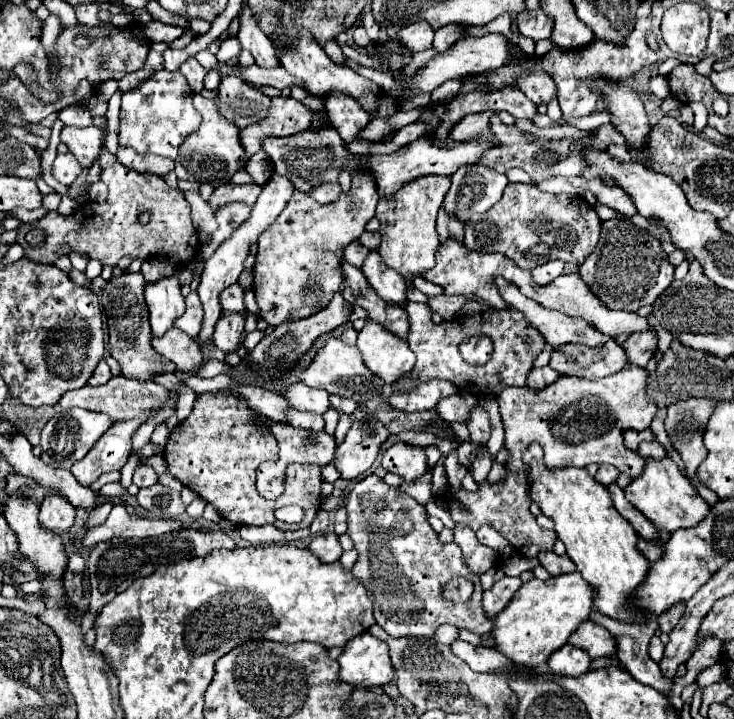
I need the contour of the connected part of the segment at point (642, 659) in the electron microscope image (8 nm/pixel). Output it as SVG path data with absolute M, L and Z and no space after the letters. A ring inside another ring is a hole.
M597 610L591 612L589 616L591 620L595 620L595 624L605 626L611 636L617 642L617 656L621 660L621 664L627 668L627 672L639 680L641 684L647 684L663 694L669 694L673 680L667 682L659 670L659 664L655 660L651 660L649 656L649 642L657 630L657 622L645 622L645 624L617 624L611 618L603 618L603 614L599 614Z

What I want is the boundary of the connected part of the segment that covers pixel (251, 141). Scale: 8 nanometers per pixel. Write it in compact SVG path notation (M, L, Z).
M291 96L271 98L271 110L267 110L267 118L239 132L239 140L245 150L245 162L261 150L263 138L291 136L307 130L309 124L311 124L311 112L299 100Z

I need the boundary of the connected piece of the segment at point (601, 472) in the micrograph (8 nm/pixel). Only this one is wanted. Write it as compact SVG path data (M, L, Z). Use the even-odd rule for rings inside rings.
M601 464L597 474L595 474L595 480L601 482L601 484L611 484L617 480L617 474L619 470L615 470L615 466L607 466L607 464Z

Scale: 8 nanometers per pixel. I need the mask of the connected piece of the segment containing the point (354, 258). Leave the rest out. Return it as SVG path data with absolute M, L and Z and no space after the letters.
M357 238L357 242L351 242L347 248L345 248L345 252L343 252L343 256L345 256L345 260L347 262L353 262L355 266L361 266L361 262L363 262L363 258L367 256L367 248L359 242L359 238Z

